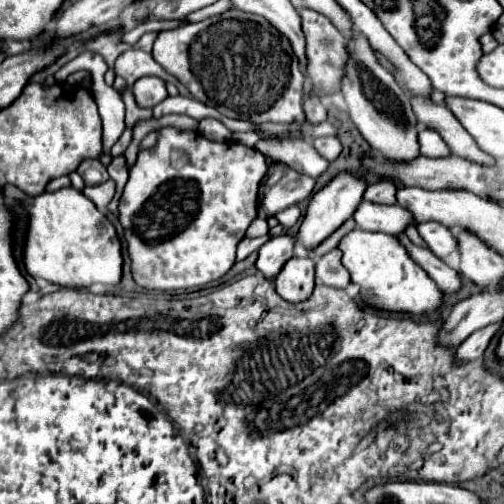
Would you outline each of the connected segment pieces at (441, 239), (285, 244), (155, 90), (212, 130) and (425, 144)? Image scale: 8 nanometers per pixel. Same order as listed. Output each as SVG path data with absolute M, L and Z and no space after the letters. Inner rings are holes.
M419 222L417 232L425 240L427 248L433 254L437 254L439 258L447 258L449 254L453 254L457 250L451 230L439 222Z
M279 234L269 238L269 242L265 242L259 248L259 258L257 258L257 270L263 272L269 280L273 280L279 270L283 268L283 264L293 258L293 246L295 246L295 238L289 234Z
M145 76L133 84L133 94L135 94L139 106L153 108L153 106L157 106L157 102L167 98L167 88L161 78Z
M203 118L199 122L199 134L205 136L207 140L215 140L215 142L231 140L231 130L215 118Z
M421 128L419 130L419 144L421 144L421 154L429 156L429 158L447 158L451 156L451 152L447 150L447 144L443 142L443 138L429 128Z

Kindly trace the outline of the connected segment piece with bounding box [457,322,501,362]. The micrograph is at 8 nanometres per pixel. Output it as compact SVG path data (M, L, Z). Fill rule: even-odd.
M495 322L495 324L489 324L477 332L473 332L459 348L457 348L457 360L459 362L467 362L467 360L475 360L475 358L481 358L483 352L487 350L491 338L499 332L501 328L501 322Z

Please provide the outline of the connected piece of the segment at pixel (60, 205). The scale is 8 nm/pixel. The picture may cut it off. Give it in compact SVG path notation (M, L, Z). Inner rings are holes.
M5 186L5 198L17 200L27 208L27 236L23 246L23 262L33 278L45 278L49 282L69 286L105 284L115 286L121 280L121 242L113 224L95 208L95 204L73 186L65 186L57 192L43 192L35 198L25 196L15 186Z

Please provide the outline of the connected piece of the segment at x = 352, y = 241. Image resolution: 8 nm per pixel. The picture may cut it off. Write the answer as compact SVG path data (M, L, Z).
M355 228L341 238L339 250L343 252L341 262L349 270L351 282L361 286L359 298L367 306L409 314L431 314L441 308L441 290L437 290L437 284L409 258L395 236Z

